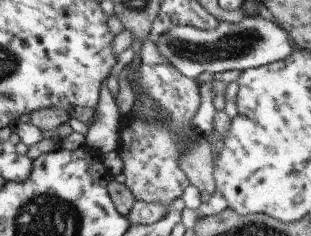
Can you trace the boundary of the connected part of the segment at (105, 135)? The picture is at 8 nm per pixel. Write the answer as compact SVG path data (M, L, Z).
M106 79L103 80L99 104L95 108L97 119L87 127L87 132L84 137L84 143L92 144L104 153L118 148L121 126L118 110L114 98L107 88Z

